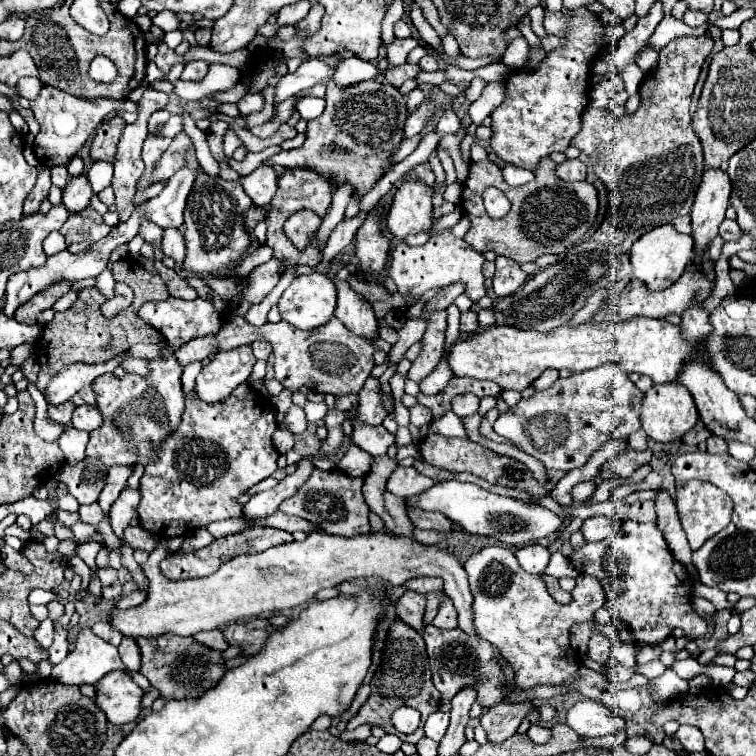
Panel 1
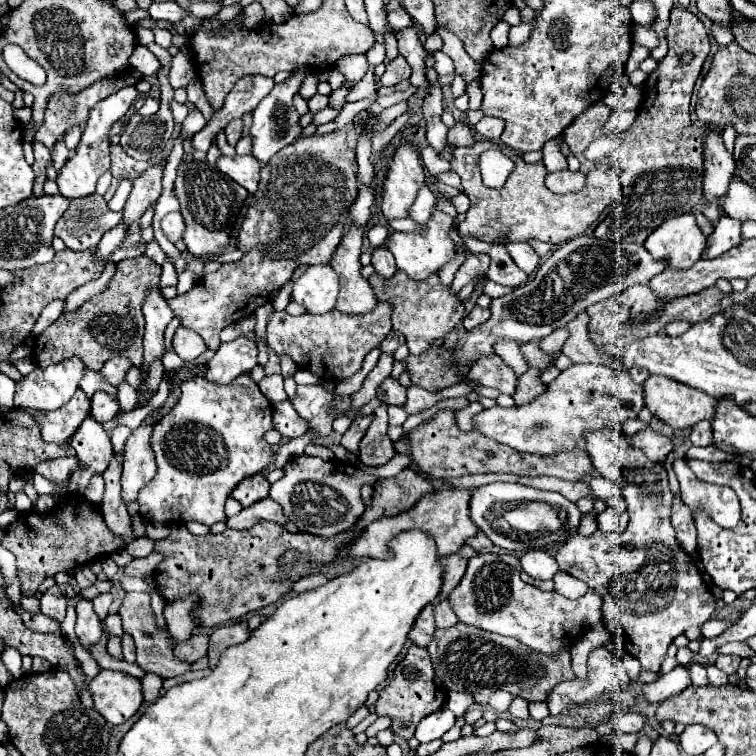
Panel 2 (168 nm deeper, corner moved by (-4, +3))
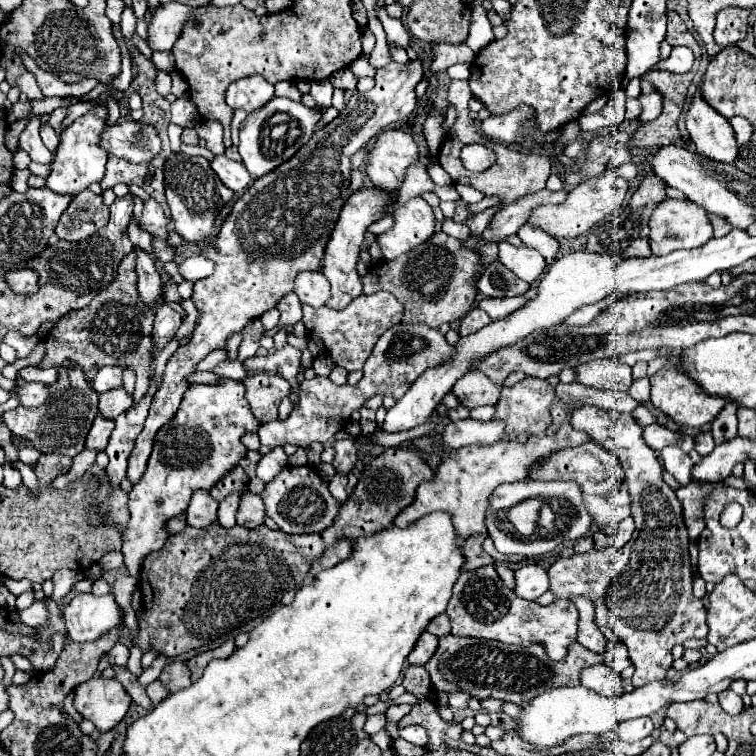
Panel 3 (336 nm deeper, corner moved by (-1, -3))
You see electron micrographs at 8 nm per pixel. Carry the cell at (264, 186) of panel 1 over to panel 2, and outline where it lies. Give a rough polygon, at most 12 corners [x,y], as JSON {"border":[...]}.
{"border":[[250,155],[226,157],[216,167],[254,193],[260,163]]}

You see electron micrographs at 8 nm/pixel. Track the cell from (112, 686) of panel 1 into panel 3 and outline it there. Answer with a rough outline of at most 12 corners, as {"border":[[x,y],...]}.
{"border":[[93,677],[75,689],[75,707],[101,733],[129,711],[115,679]]}

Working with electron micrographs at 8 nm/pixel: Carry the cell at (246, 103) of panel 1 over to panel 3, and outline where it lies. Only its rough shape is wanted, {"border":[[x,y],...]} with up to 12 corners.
{"border":[[261,75],[229,85],[227,105],[253,113],[273,97]]}

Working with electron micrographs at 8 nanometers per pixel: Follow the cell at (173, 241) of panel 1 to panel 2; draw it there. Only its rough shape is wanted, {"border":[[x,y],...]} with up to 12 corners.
{"border":[[172,211],[162,219],[162,233],[176,243],[184,233],[180,211]]}

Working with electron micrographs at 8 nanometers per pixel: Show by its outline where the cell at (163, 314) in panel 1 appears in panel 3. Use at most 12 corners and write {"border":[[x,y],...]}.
{"border":[[419,61],[389,63],[201,253],[191,341],[129,455],[137,483],[199,361],[319,271],[351,157],[405,119]]}

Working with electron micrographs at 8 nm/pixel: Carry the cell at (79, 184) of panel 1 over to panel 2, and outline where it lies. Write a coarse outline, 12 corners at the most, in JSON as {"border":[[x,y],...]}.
{"border":[[118,89],[98,101],[76,151],[60,169],[60,195],[96,189],[110,169],[110,129],[138,91]]}

